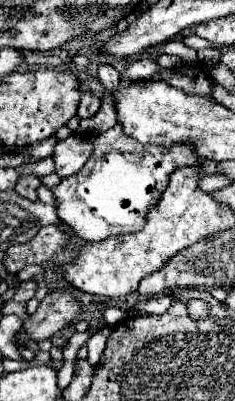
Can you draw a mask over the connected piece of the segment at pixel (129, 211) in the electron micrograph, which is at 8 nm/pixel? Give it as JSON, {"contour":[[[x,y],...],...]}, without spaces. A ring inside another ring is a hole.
{"contour":[[[120,125],[92,137],[94,155],[80,169],[80,173],[66,177],[52,187],[56,197],[56,215],[70,233],[84,241],[102,241],[110,235],[124,235],[140,231],[146,223],[146,213],[158,203],[168,185],[168,175],[186,165],[198,165],[202,159],[190,147],[152,147],[124,135]]]}

